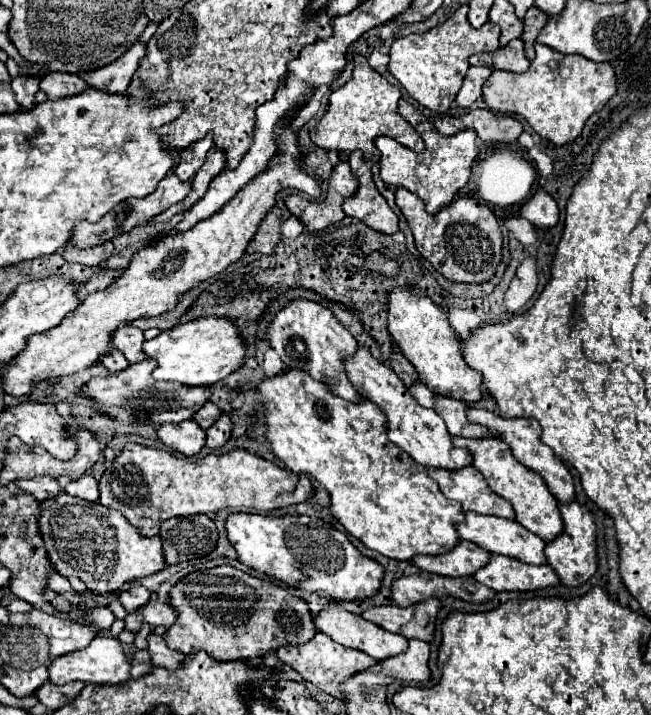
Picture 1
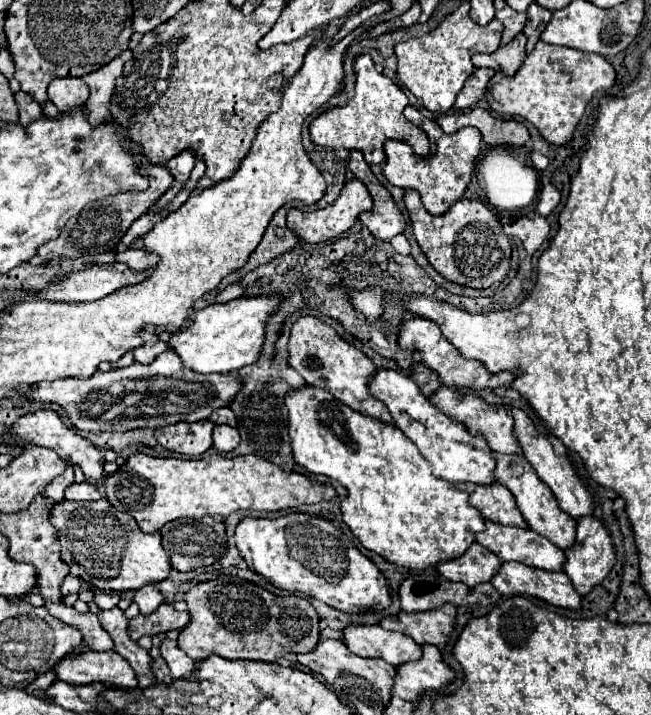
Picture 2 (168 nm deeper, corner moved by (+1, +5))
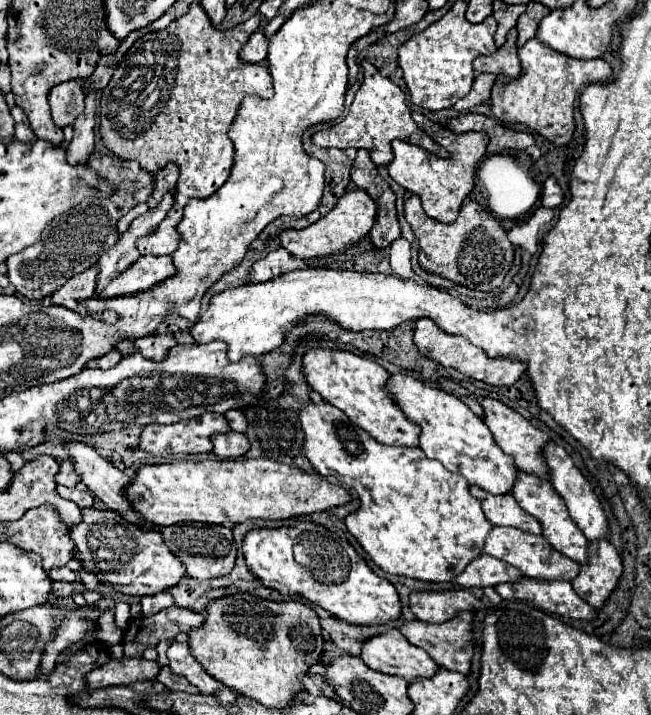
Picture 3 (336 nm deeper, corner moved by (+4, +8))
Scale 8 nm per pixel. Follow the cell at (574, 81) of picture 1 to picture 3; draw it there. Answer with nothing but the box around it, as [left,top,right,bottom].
[490,38,612,146]

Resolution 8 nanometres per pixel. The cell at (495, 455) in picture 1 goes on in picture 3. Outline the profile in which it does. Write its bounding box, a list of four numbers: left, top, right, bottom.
[512,470,588,562]

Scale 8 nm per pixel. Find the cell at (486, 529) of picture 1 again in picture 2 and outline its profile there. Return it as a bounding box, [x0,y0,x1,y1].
[477,521,565,571]

